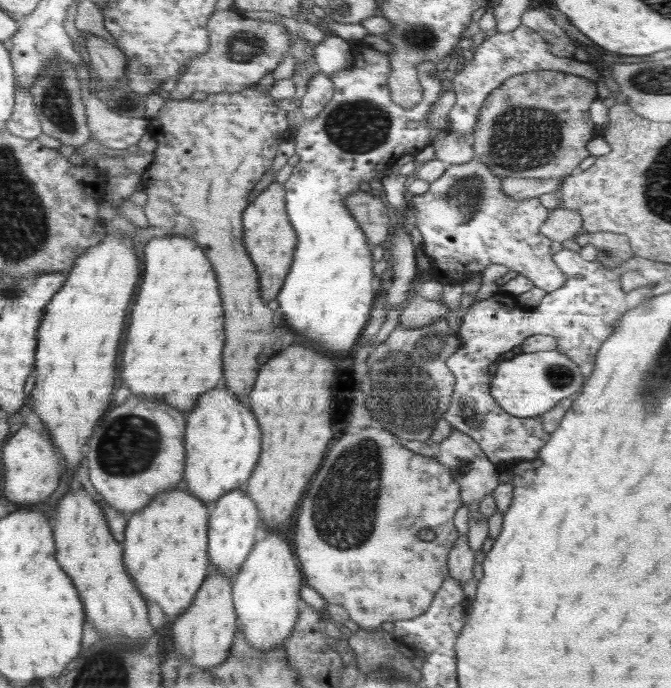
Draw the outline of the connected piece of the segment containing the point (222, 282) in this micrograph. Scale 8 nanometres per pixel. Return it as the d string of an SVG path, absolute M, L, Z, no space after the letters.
M252 84L244 87L242 90L238 90L238 92L224 92L218 95L210 94L205 100L200 102L191 98L178 100L171 97L166 99L164 106L162 106L156 116L150 118L148 121L147 132L156 140L157 148L153 152L154 160L148 166L146 172L141 176L141 184L143 185L142 191L146 193L146 196L148 197L146 205L143 206L143 212L147 217L149 226L154 227L154 229L160 228L160 230L166 233L165 236L184 236L184 238L194 240L194 242L202 248L204 254L206 254L206 258L210 260L210 264L212 265L212 268L214 268L214 274L216 274L216 280L218 280L219 296L222 300L222 306L224 306L224 334L226 336L224 354L222 354L222 362L224 362L224 380L226 380L224 386L226 386L232 394L236 394L238 398L242 398L242 396L246 396L246 394L252 390L252 386L254 386L254 382L256 382L256 376L258 376L258 370L260 370L274 354L282 352L282 348L286 350L288 346L292 346L290 342L296 342L296 340L298 340L298 336L294 336L292 330L288 330L286 324L284 324L282 328L276 326L276 318L282 320L282 316L278 311L270 309L267 303L259 296L260 282L258 280L258 272L256 272L256 266L254 266L254 262L250 260L250 256L248 256L248 252L246 252L246 246L244 246L244 230L242 227L242 216L244 209L249 204L248 197L250 196L252 189L262 179L262 176L271 169L278 146L286 140L283 134L288 130L288 126L290 126L287 112L285 110L280 110L280 108L274 104L274 99L270 96L268 90L259 91L256 84Z

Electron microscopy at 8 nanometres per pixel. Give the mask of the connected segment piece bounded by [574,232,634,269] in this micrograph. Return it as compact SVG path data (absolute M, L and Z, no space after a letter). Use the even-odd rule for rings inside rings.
M613 232L585 233L578 234L574 239L581 247L594 245L596 261L608 269L614 269L634 256L628 237L623 234Z

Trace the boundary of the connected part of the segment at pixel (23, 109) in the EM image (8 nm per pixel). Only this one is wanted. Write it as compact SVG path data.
M15 85L15 92L14 110L6 122L6 129L26 140L37 139L42 134L42 127L35 113L32 95L20 85Z

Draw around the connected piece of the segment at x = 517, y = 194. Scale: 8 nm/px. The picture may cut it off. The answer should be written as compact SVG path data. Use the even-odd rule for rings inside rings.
M506 178L500 190L507 196L523 201L543 194L558 193L561 184L558 178Z

